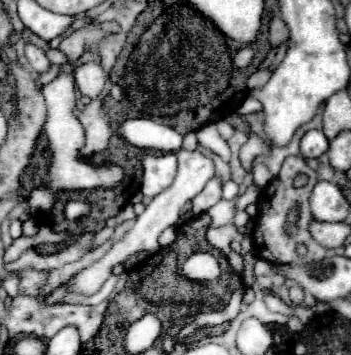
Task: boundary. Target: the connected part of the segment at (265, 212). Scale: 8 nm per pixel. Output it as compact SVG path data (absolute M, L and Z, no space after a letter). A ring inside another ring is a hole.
M288 156L282 164L282 170L280 174L260 192L260 198L258 198L258 218L256 218L256 226L254 226L254 232L252 232L252 240L254 240L254 254L268 260L270 264L308 264L308 262L318 262L322 260L328 250L324 246L318 246L318 242L314 242L312 234L308 232L308 226L312 222L310 218L310 190L314 188L314 184L318 182L318 174L306 164L306 160L302 156ZM298 174L306 174L308 176L308 184L302 186L302 188L296 188L294 186L294 176ZM292 206L300 206L300 222L298 222L298 234L296 236L290 236L284 232L284 222L286 222L286 214ZM298 244L304 244L308 248L306 256L300 256L296 252L296 246Z

